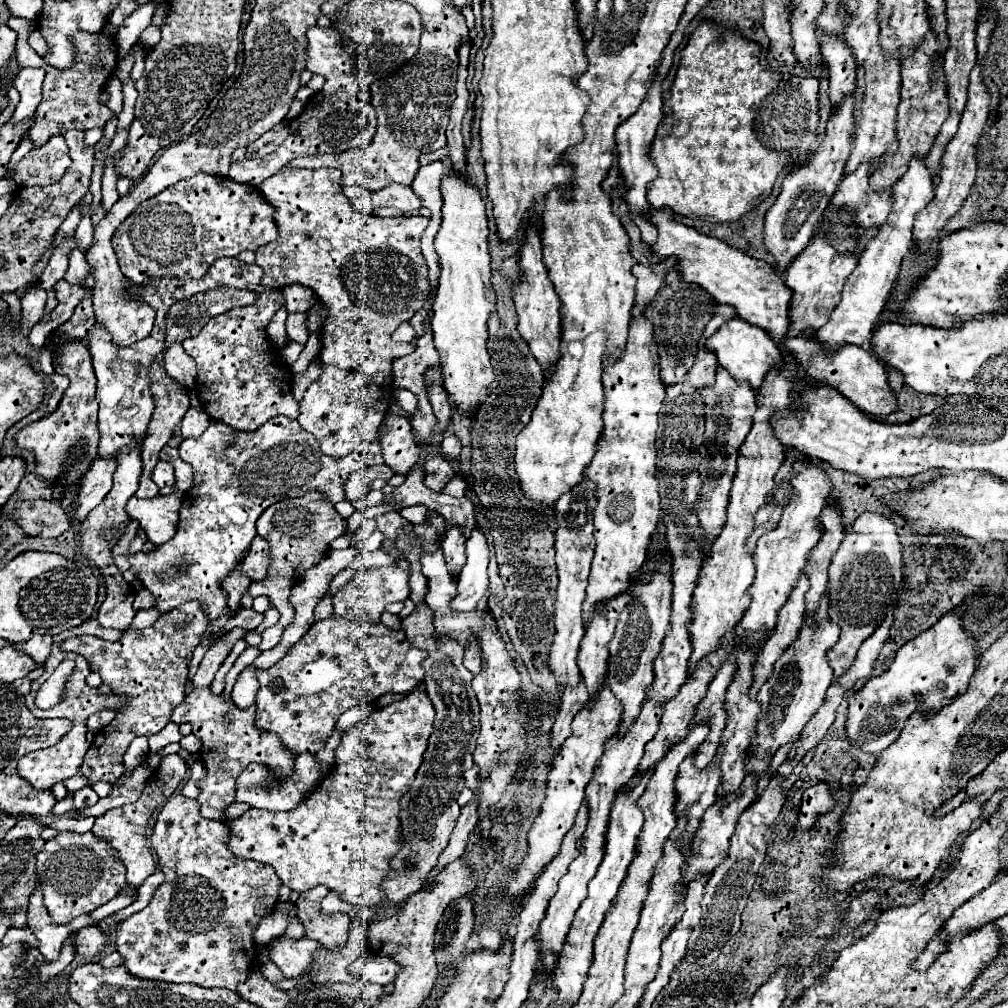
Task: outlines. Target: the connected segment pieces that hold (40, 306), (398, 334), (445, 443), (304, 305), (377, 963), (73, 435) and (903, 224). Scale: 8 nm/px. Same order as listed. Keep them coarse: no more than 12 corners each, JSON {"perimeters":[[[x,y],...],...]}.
{"perimeters":[[[32,286],[22,298],[20,332],[42,318],[46,290]],[[406,320],[392,334],[396,342],[412,342],[416,338],[416,330]],[[456,436],[442,440],[442,454],[448,460],[460,456],[460,440]],[[298,284],[282,288],[288,314],[306,312],[314,292]],[[364,954],[348,972],[386,986],[400,972],[388,956]],[[64,336],[56,374],[70,380],[58,408],[14,442],[36,476],[76,486],[98,456],[90,350]],[[922,156],[894,184],[888,222],[816,330],[826,346],[868,346],[936,198]]]}

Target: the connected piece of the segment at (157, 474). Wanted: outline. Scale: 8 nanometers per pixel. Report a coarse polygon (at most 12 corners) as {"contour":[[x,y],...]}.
{"contour":[[164,460],[152,470],[158,488],[174,484],[174,466]]}

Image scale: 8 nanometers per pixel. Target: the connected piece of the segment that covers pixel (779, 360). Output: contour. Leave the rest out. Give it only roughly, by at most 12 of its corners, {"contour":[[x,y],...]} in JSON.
{"contour":[[724,322],[708,338],[718,364],[754,392],[786,366],[762,328]]}

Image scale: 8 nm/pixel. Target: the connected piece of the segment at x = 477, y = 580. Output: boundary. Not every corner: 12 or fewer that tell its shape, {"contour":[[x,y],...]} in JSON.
{"contour":[[480,526],[466,542],[454,610],[474,610],[488,590],[488,542]]}

